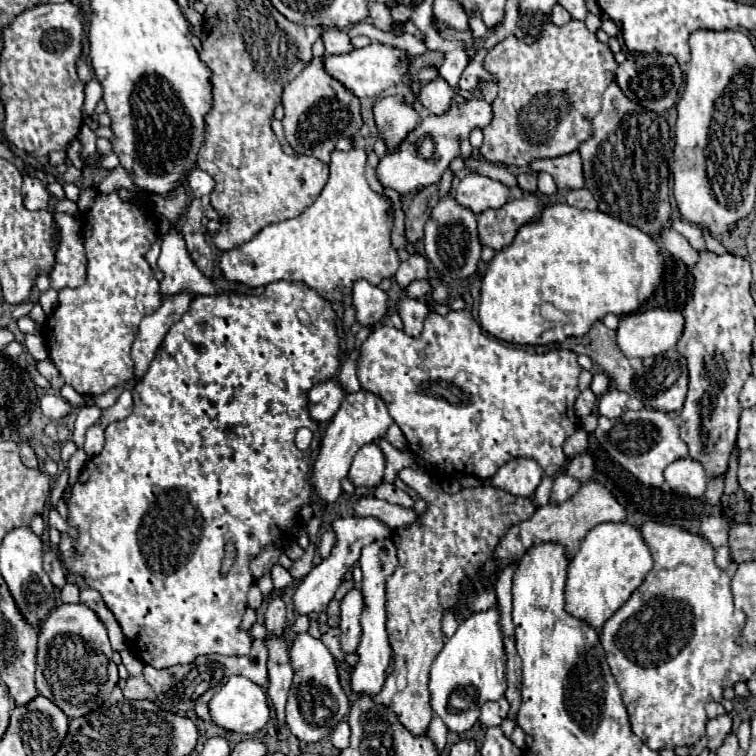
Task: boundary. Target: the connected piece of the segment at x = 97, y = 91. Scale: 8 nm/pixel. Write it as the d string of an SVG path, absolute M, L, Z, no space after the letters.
M92 79L92 81L86 85L86 97L84 97L84 105L82 105L84 117L94 115L94 107L96 107L96 103L100 101L100 97L102 97L102 87L100 87L100 83L98 83L96 79Z

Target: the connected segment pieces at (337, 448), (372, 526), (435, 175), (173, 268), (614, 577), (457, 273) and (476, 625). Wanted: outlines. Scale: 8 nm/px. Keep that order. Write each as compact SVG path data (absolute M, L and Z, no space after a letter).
M360 389L356 393L348 393L338 409L338 413L332 417L324 437L322 437L322 445L320 445L320 453L318 459L314 463L312 469L312 485L314 485L314 495L316 495L316 503L320 507L326 507L328 503L334 503L340 495L340 481L348 475L352 457L360 451L360 447L364 447L366 443L378 441L384 437L386 429L392 425L392 417L388 415L388 409L384 405L384 401L366 391Z
M356 515L340 517L332 523L332 527L334 527L334 533L336 533L336 545L332 547L330 557L322 559L306 575L306 579L298 585L298 589L294 593L294 607L296 607L298 613L322 613L322 611L326 611L328 603L334 599L334 593L336 593L338 585L342 583L342 577L358 563L360 551L376 539L390 537L390 529L374 517L356 517Z
M468 99L462 105L450 105L442 115L428 115L408 137L406 141L398 147L398 151L388 151L388 155L384 159L380 159L380 165L376 169L376 175L380 179L382 185L396 189L400 195L412 195L414 191L432 185L436 181L440 181L442 173L448 169L450 161L456 159L460 155L460 141L468 139L472 129L484 129L488 123L492 121L492 105L486 103L484 99Z
M172 227L170 233L162 235L162 251L158 257L158 267L164 271L164 281L160 283L160 295L172 297L178 293L190 293L190 295L214 295L216 287L214 283L204 277L196 265L192 263L182 233Z
M600 523L582 541L578 553L572 557L566 581L566 609L574 617L588 621L600 629L616 609L642 585L652 569L652 555L642 533L630 523Z
M446 193L438 205L432 209L430 219L424 227L424 253L426 259L438 269L444 279L466 279L476 271L480 259L480 239L476 229L476 215L464 205L456 205L452 193Z
M494 605L488 611L466 617L458 625L458 631L446 639L430 673L430 705L450 731L464 733L478 721L482 703L500 699L506 687L504 635L500 629L500 609Z

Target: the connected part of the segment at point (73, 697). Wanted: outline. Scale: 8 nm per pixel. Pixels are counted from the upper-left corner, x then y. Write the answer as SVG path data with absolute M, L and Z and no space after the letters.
M60 603L46 619L46 623L40 629L38 635L38 667L36 667L36 689L50 701L54 701L70 719L82 717L96 707L100 707L112 693L112 689L118 683L118 671L116 663L112 661L112 647L108 641L108 633L104 629L104 623L88 609L88 605L80 603Z

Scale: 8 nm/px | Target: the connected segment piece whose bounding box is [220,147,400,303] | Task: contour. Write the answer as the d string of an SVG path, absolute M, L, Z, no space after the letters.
M356 147L350 151L334 151L330 161L330 179L318 199L306 207L298 217L272 223L264 227L252 241L226 251L220 259L220 269L228 281L238 281L248 287L268 285L272 281L302 281L308 287L316 289L328 301L342 301L344 295L352 293L352 285L358 279L368 279L372 285L378 285L382 279L392 279L400 259L398 251L392 247L392 201L370 189L366 181L366 149Z

